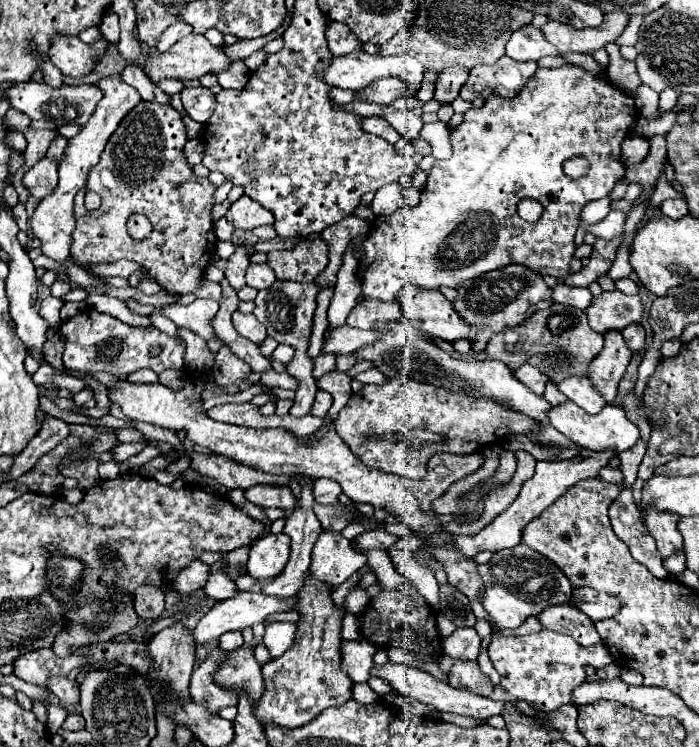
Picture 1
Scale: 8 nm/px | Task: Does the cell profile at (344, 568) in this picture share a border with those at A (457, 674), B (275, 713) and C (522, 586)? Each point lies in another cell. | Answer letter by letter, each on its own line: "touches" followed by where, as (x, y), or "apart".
A: apart
B: touches (319, 580)
C: apart

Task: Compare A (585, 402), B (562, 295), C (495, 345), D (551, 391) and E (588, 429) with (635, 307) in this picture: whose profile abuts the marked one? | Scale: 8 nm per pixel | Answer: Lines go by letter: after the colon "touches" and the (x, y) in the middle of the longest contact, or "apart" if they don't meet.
A: apart
B: touches (589, 304)
C: touches (590, 325)
D: apart
E: apart

